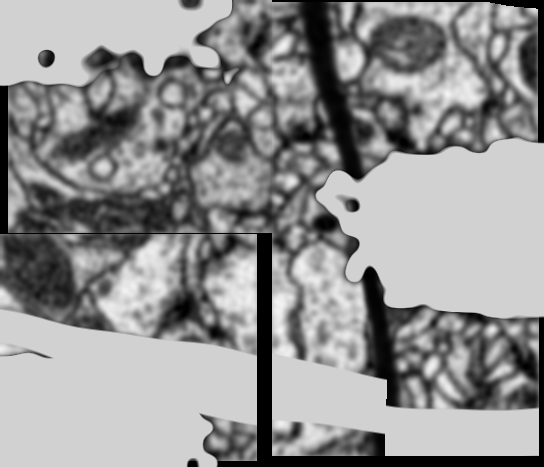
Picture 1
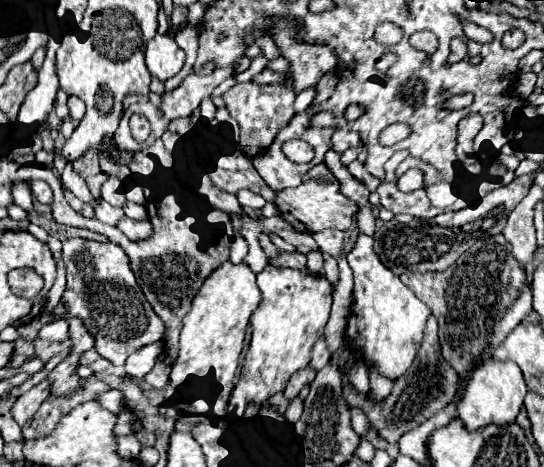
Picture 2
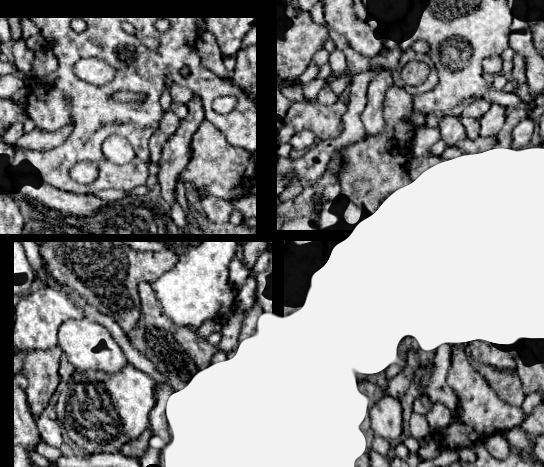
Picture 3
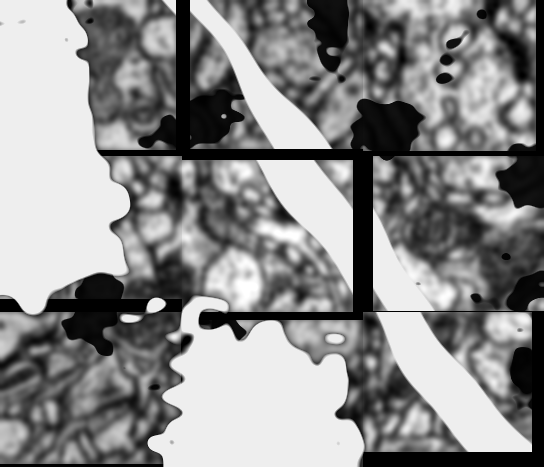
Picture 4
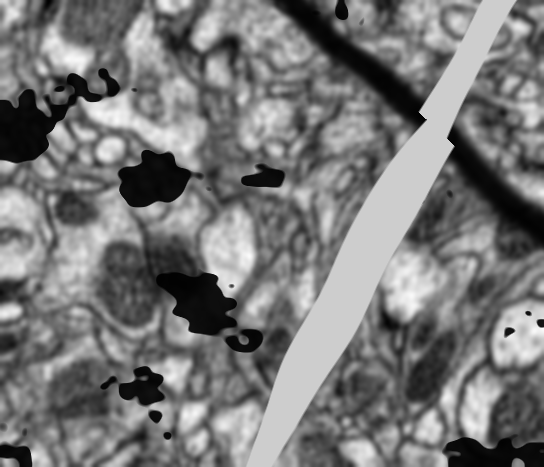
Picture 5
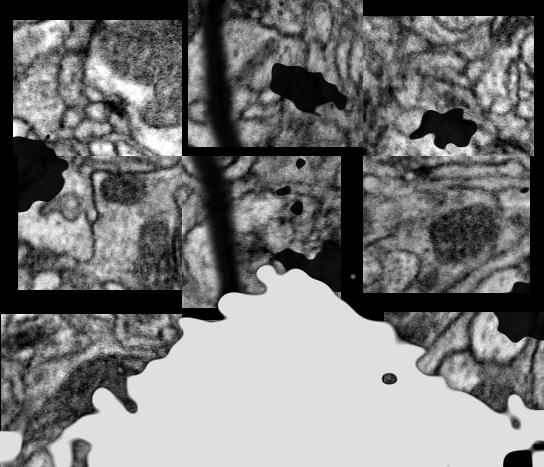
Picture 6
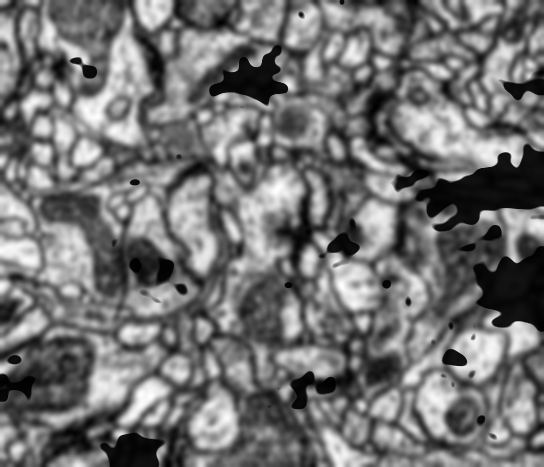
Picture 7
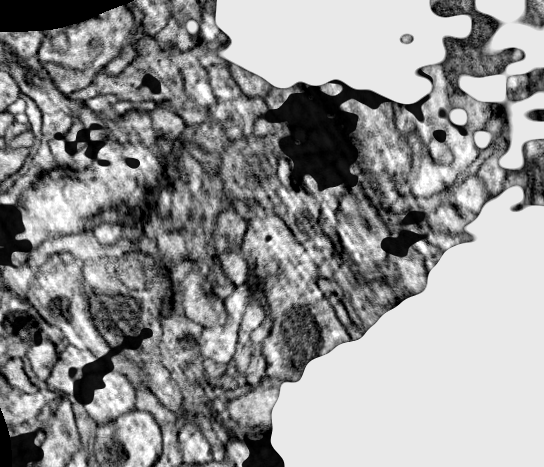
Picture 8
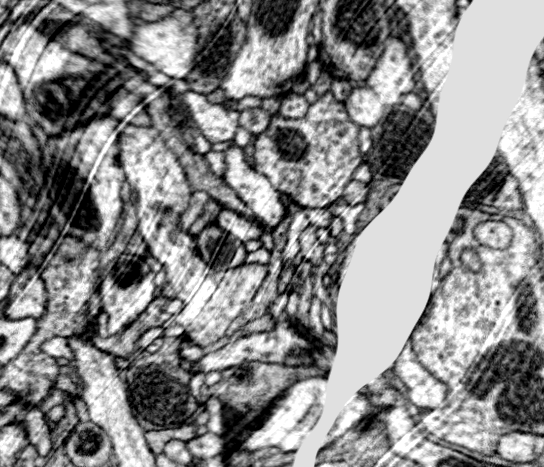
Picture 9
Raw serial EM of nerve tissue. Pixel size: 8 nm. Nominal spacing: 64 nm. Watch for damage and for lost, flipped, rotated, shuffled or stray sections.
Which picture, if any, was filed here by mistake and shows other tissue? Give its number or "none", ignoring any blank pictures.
9

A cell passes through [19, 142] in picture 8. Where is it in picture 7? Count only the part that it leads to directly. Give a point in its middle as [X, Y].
[529, 99]

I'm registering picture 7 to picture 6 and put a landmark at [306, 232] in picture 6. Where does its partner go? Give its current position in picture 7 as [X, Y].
[323, 217]

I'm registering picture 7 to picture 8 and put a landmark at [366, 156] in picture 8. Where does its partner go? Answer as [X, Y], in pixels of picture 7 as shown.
[184, 109]

